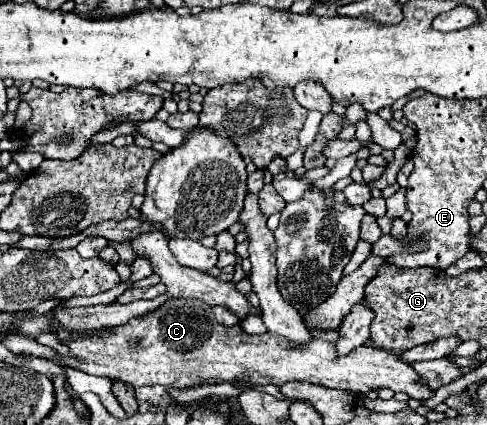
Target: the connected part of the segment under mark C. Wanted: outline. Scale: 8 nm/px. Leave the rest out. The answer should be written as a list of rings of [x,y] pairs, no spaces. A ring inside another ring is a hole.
[[[170,298],[164,306],[160,306],[156,312],[146,314],[142,318],[132,318],[124,326],[116,328],[102,328],[100,334],[88,336],[88,338],[78,338],[72,342],[66,342],[70,348],[68,356],[56,354],[56,360],[64,366],[94,374],[94,376],[106,376],[110,380],[122,380],[132,386],[174,386],[174,388],[188,388],[196,386],[198,382],[234,382],[242,380],[248,384],[274,384],[274,386],[284,386],[286,382],[310,382],[310,384],[320,384],[326,388],[344,388],[344,390],[354,390],[360,394],[368,394],[370,390],[382,390],[390,388],[392,392],[404,392],[410,398],[416,400],[428,400],[434,396],[434,390],[428,388],[428,384],[414,374],[414,368],[406,362],[402,362],[396,354],[390,354],[386,350],[370,348],[370,346],[360,346],[354,348],[348,356],[338,356],[334,350],[332,342],[324,340],[312,340],[306,346],[292,348],[284,338],[278,338],[274,334],[246,334],[240,324],[234,326],[222,326],[214,322],[212,308],[200,300],[184,300],[184,298]],[[136,338],[138,344],[130,344],[130,340]]]

